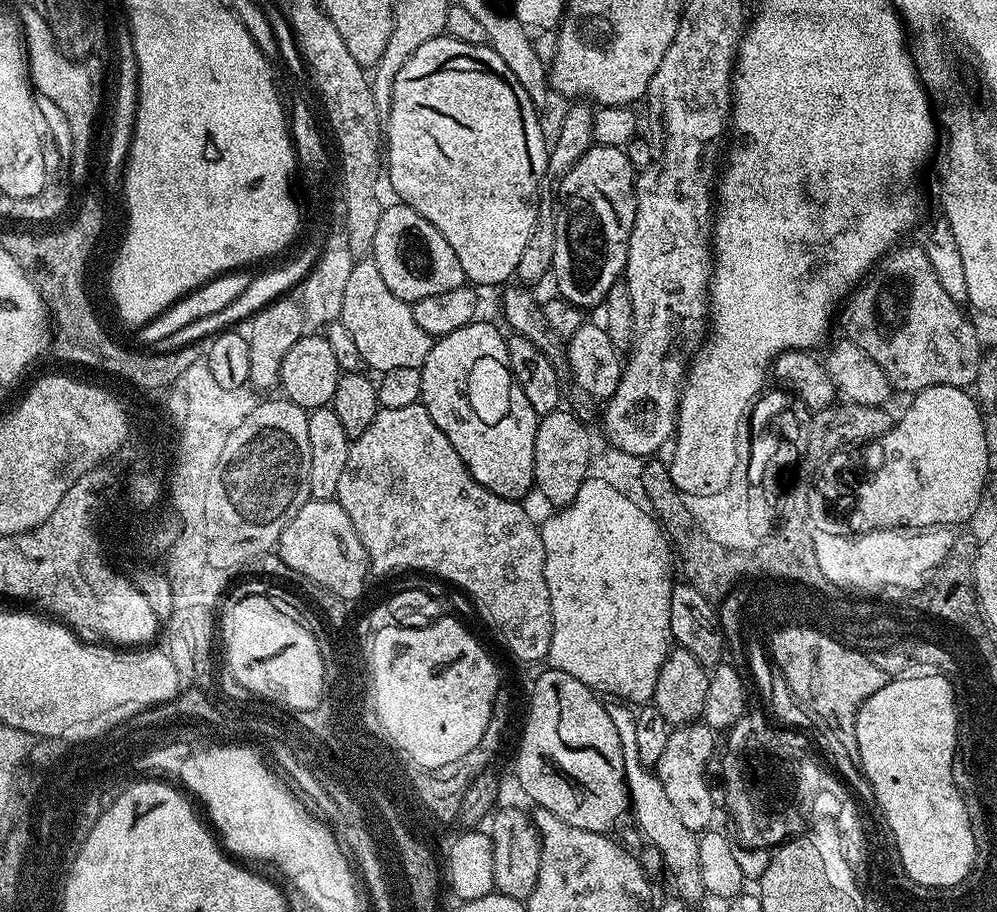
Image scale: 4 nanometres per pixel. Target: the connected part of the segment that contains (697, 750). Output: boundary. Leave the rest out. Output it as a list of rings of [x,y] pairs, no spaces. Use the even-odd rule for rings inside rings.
[[[703,722],[677,725],[668,733],[666,747],[662,750],[659,762],[654,770],[669,795],[673,807],[681,816],[681,821],[691,832],[697,834],[707,831],[713,824],[714,818],[714,796],[710,790],[707,762],[712,752],[715,731]]]

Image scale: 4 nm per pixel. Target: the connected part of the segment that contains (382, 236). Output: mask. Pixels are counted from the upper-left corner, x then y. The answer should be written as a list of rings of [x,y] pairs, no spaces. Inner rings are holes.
[[[395,202],[381,211],[378,218],[378,234],[374,234],[374,242],[370,253],[376,261],[378,274],[386,286],[398,298],[421,300],[430,298],[430,294],[446,294],[446,290],[458,290],[465,287],[466,277],[462,270],[462,262],[458,262],[458,254],[454,254],[454,246],[442,238],[442,234],[422,214],[403,202]]]

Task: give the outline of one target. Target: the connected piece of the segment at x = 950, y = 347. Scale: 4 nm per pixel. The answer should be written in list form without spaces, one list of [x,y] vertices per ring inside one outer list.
[[[919,243],[905,248],[893,247],[878,267],[853,291],[842,308],[847,339],[870,354],[885,371],[886,378],[897,393],[915,394],[930,386],[954,386],[967,389],[980,376],[981,333],[968,321],[965,309],[950,294],[938,278],[930,258]]]

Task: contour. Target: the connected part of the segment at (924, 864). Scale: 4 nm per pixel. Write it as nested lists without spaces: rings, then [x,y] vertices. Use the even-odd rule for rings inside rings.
[[[905,674],[899,678],[889,679],[878,694],[866,698],[864,705],[856,715],[856,755],[864,777],[872,784],[872,794],[879,811],[884,811],[884,820],[896,839],[894,852],[899,856],[904,872],[914,882],[926,888],[952,888],[960,884],[970,874],[975,861],[975,838],[968,832],[968,820],[964,820],[964,808],[960,808],[960,800],[956,800],[956,788],[952,788],[952,776],[948,776],[948,756],[952,756],[952,721],[951,721],[952,696],[946,694],[944,677],[940,674]]]

